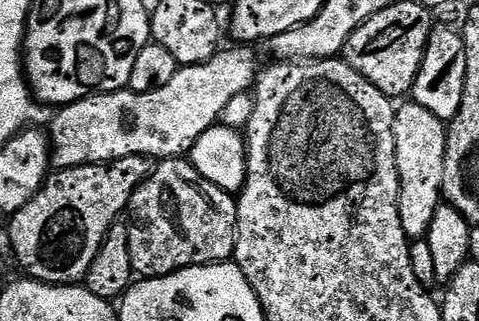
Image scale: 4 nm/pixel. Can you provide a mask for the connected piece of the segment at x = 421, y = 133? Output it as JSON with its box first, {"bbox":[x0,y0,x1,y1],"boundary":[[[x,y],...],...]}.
{"bbox":[393,102,447,240],"boundary":[[[407,102],[395,111],[393,138],[396,146],[398,181],[401,184],[398,209],[401,225],[411,240],[425,237],[430,229],[432,217],[442,203],[447,131],[442,120],[419,104]]]}

